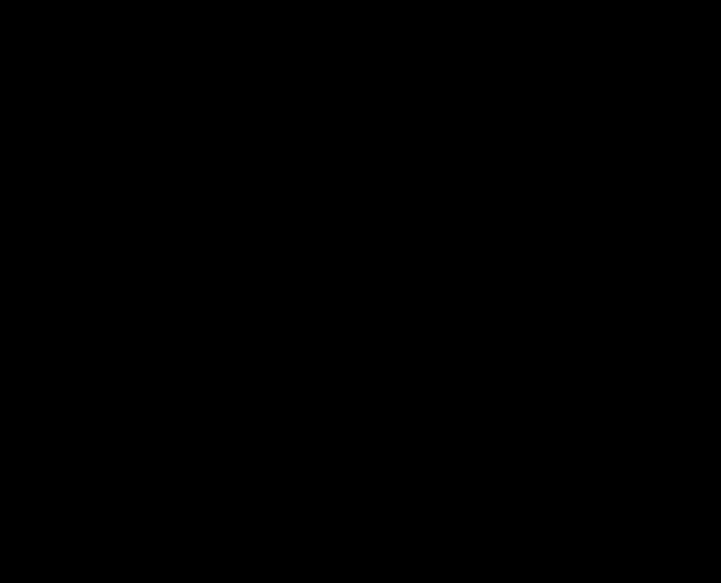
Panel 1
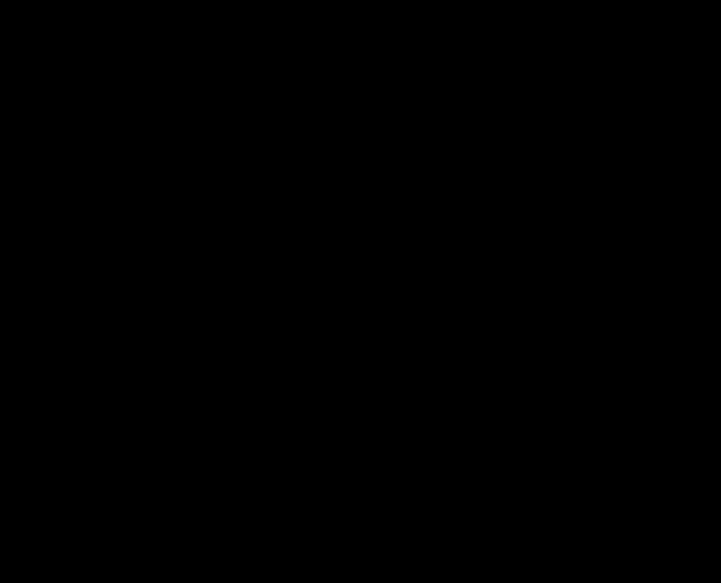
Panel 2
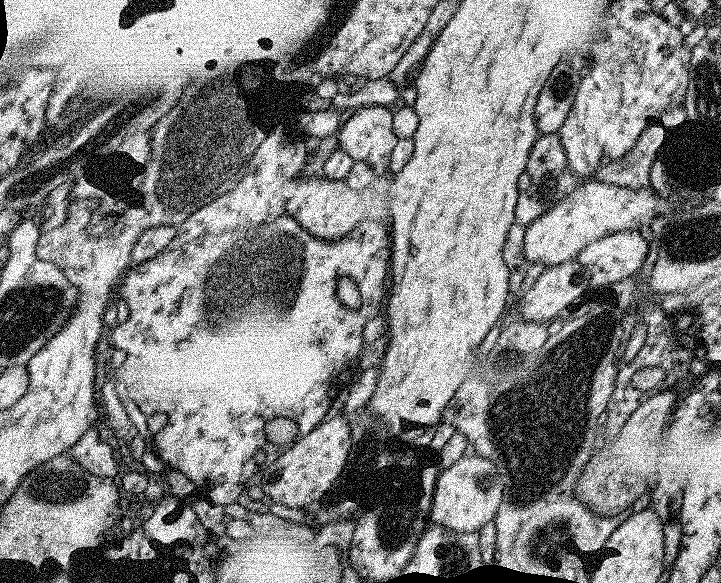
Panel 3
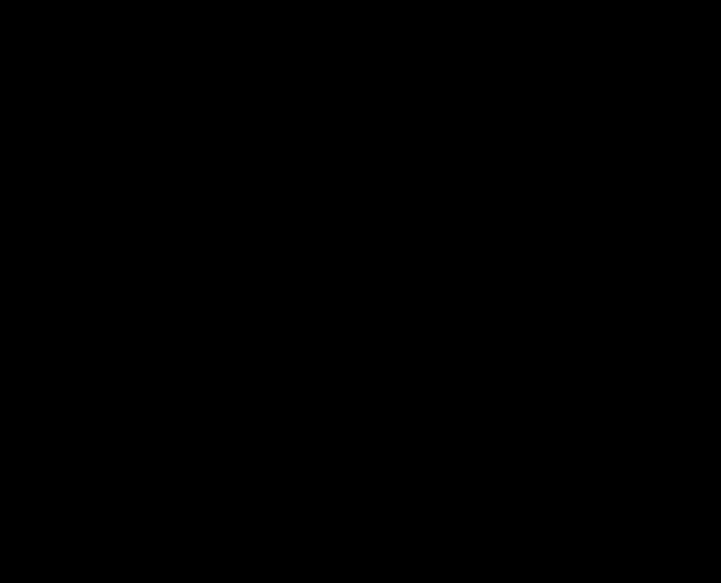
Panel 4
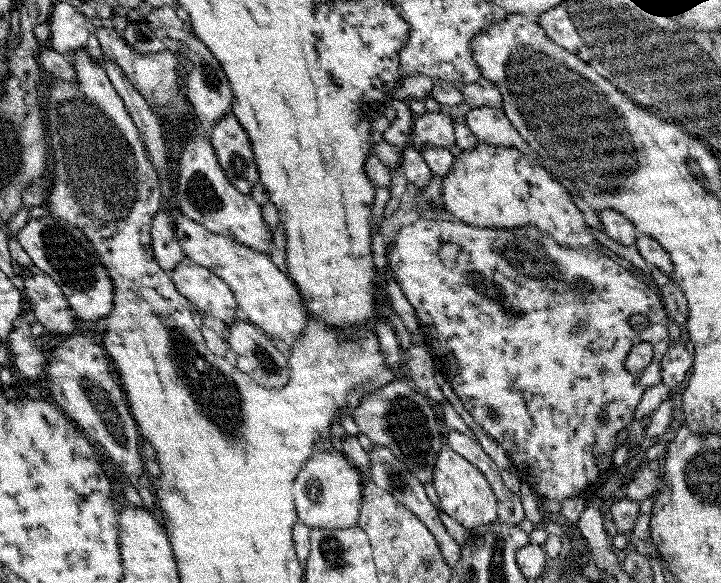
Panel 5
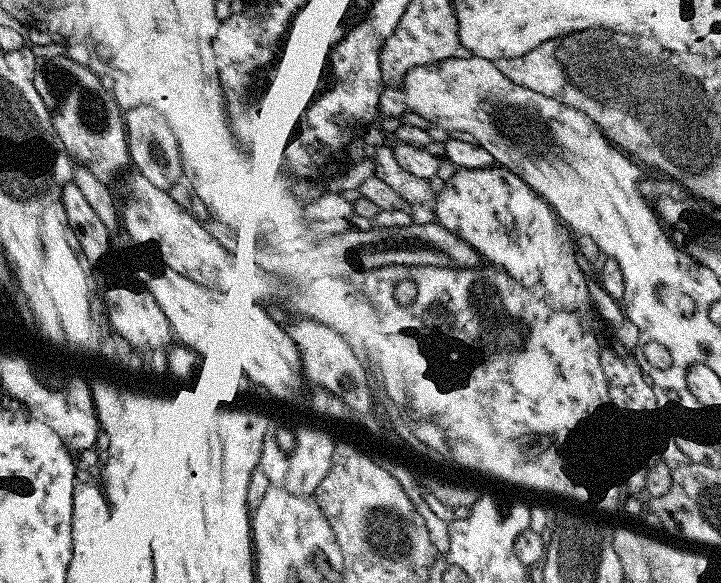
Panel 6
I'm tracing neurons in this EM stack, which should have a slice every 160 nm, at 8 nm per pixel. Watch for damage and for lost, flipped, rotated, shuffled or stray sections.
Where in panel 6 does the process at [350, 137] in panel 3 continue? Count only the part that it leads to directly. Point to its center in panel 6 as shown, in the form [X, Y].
[418, 161]

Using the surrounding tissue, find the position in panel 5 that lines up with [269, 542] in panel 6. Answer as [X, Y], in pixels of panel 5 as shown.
[313, 571]

